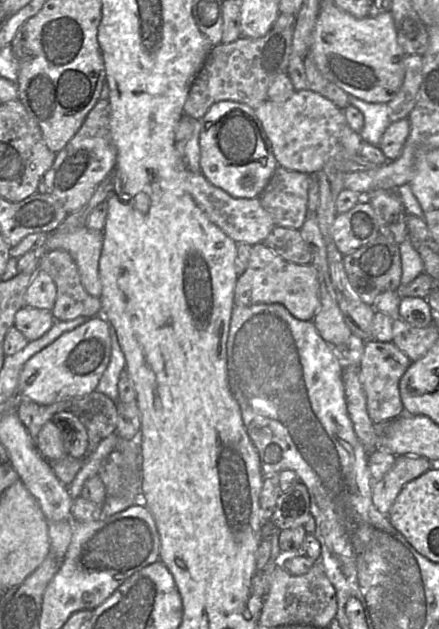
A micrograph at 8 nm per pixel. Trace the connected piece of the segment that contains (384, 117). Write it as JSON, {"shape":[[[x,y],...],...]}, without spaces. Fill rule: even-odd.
{"shape":[[[349,95],[349,102],[364,116],[364,125],[360,131],[362,141],[379,146],[382,135],[391,123],[389,105],[387,103],[369,103],[353,95]]]}

